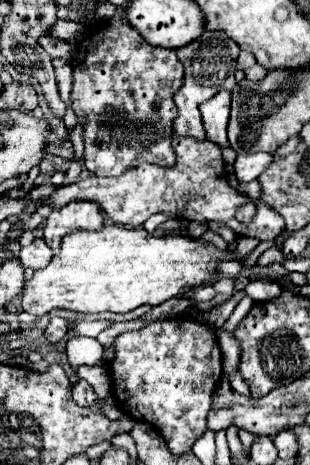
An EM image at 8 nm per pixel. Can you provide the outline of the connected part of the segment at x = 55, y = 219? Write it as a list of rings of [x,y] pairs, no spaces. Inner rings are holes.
[[[72,202],[60,210],[52,210],[44,226],[44,242],[56,254],[62,238],[76,230],[102,230],[102,216],[96,204]]]

